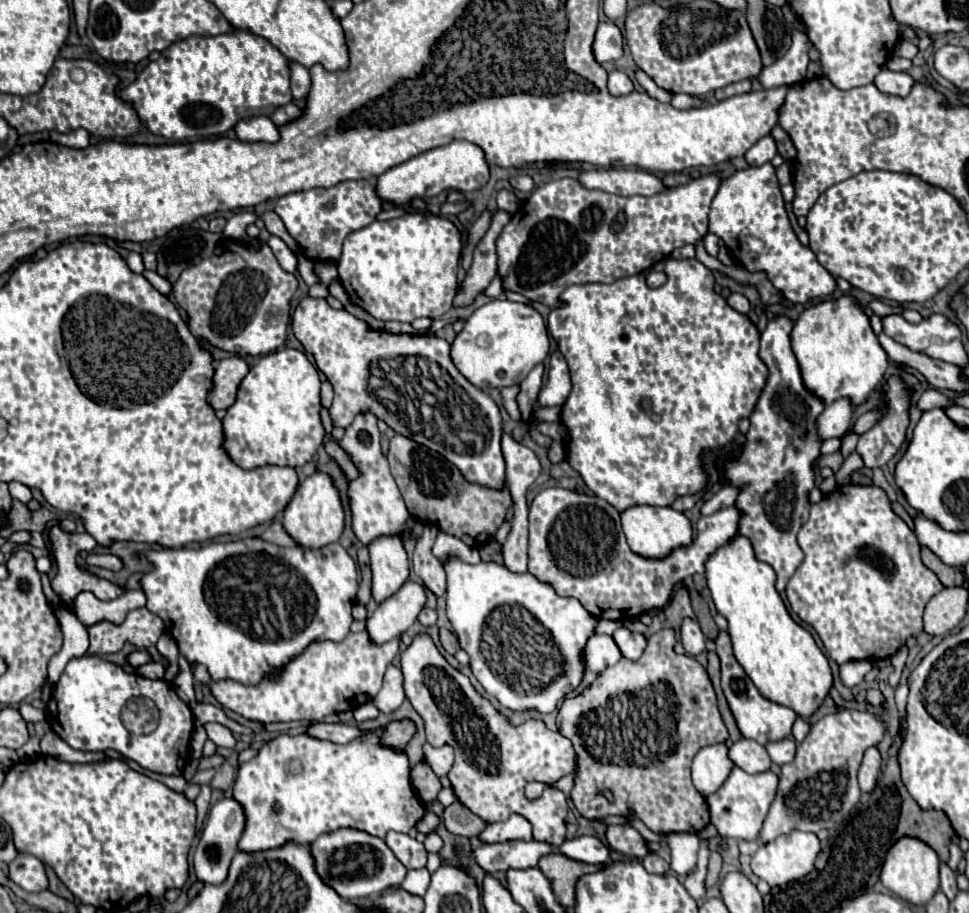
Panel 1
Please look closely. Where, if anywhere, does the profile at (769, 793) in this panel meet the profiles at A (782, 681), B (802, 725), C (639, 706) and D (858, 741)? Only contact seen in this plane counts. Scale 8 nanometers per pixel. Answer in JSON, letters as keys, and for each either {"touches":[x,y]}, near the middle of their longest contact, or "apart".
{"A":"apart","B":"apart","C":{"touches":[708,810]},"D":{"touches":[769,807]}}

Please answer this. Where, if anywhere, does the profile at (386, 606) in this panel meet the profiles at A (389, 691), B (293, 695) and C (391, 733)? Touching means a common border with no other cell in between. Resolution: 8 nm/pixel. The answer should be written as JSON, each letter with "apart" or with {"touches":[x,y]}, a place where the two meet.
{"A":"apart","B":{"touches":[380,644]},"C":"apart"}

